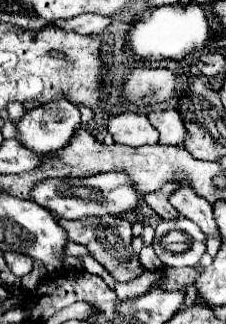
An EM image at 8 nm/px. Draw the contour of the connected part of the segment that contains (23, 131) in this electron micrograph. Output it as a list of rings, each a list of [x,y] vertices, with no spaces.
[[[52,101],[28,109],[16,123],[20,143],[36,153],[54,153],[64,149],[80,129],[80,109],[70,101]]]

